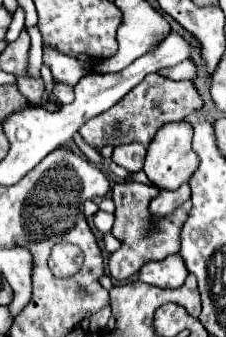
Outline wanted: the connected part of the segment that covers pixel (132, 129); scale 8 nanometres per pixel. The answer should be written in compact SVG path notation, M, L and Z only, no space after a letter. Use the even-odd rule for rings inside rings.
M150 73L124 99L120 99L110 111L104 111L104 113L88 119L80 127L80 133L82 133L84 141L96 149L100 149L108 143L116 147L116 145L124 145L124 143L132 143L132 141L148 145L164 123L184 121L190 113L196 113L202 107L204 107L204 101L192 81L172 81L172 79L164 79L158 73Z

